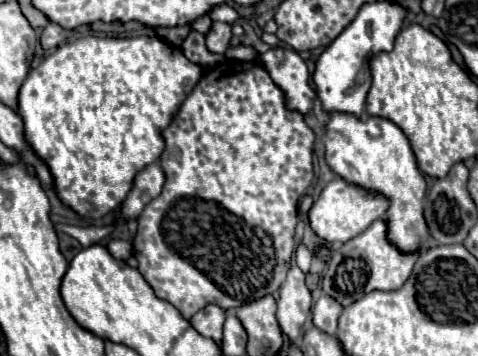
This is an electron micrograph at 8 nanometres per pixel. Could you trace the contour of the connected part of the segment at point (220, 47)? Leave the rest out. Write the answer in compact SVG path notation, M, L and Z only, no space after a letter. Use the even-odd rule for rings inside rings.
M213 22L208 35L206 35L208 51L224 53L228 43L230 43L230 37L232 37L232 33L230 33L230 25L228 23L219 24L219 22Z

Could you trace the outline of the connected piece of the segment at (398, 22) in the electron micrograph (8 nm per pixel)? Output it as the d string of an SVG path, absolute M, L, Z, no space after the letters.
M366 3L360 7L356 19L324 49L316 61L312 81L316 85L316 97L322 109L330 115L332 111L362 117L366 107L366 95L370 89L370 59L382 51L392 51L394 39L402 27L404 9L398 3Z

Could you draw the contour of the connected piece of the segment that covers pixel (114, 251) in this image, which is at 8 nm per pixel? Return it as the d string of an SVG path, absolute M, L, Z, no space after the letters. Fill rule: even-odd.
M114 239L108 243L108 251L114 259L128 259L132 255L132 245L128 241L120 241L120 239Z

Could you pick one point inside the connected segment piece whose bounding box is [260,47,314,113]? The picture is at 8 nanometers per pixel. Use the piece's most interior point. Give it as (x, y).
(288, 71)

